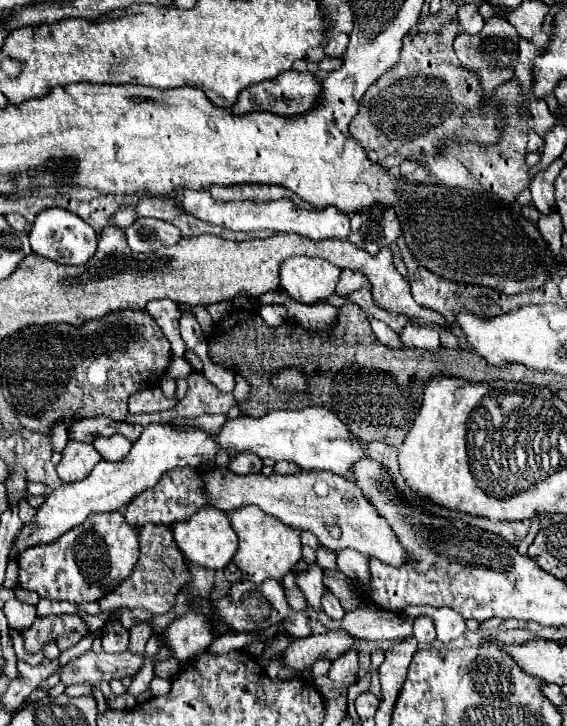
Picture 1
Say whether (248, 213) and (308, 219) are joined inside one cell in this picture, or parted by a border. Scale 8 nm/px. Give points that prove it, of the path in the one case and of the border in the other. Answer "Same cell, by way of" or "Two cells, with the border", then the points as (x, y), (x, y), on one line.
Same cell, by way of (252, 222)

